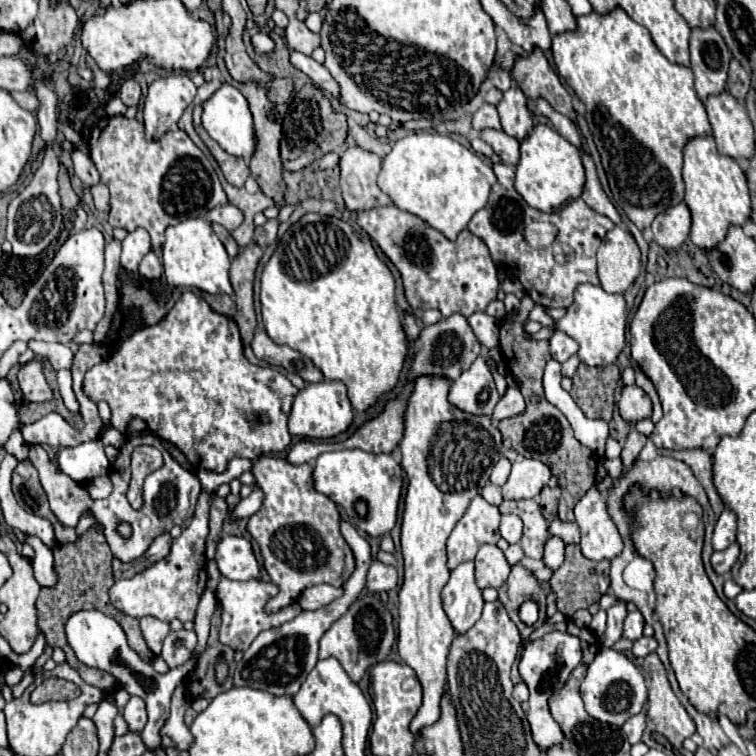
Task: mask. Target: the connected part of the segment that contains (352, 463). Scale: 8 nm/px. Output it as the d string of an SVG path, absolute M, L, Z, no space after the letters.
M362 449L322 453L314 463L312 479L314 489L340 505L356 529L362 529L372 537L382 537L396 525L402 491L402 469L390 455L374 455Z

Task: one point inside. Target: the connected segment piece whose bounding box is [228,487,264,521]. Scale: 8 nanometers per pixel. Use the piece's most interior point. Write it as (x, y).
(249, 506)

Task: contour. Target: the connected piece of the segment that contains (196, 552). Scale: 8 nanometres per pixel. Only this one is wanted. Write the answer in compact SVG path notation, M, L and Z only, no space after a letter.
M202 493L196 505L196 513L190 525L182 531L178 539L174 539L172 549L166 559L154 563L146 571L138 573L132 579L120 579L110 587L110 601L122 613L142 619L142 617L156 617L162 621L192 621L196 613L196 605L200 595L206 589L206 561L204 561L204 547L208 537L208 507L210 507L210 493Z

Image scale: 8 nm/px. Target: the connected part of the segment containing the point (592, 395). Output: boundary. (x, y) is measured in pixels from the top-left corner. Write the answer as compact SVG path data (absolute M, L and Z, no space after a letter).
M580 363L580 367L574 373L572 399L580 405L580 409L588 419L610 421L614 411L614 387L618 379L620 371L616 365L608 365L604 369Z

